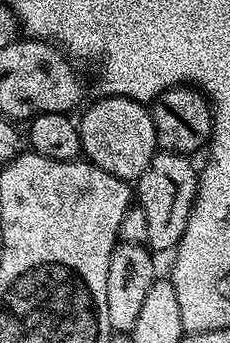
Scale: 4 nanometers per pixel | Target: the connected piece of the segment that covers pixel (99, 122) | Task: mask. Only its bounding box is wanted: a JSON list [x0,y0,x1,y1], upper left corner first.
[77,96,158,180]

